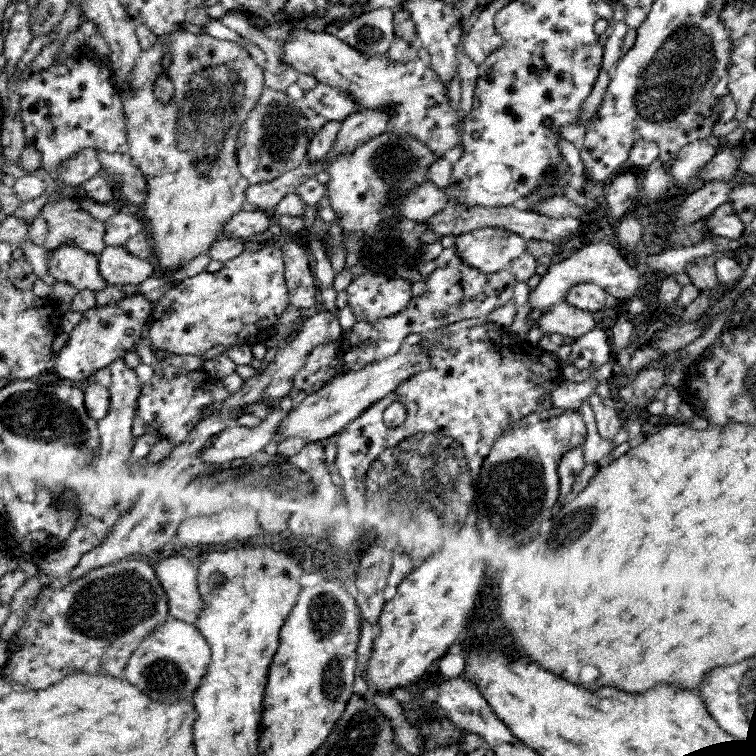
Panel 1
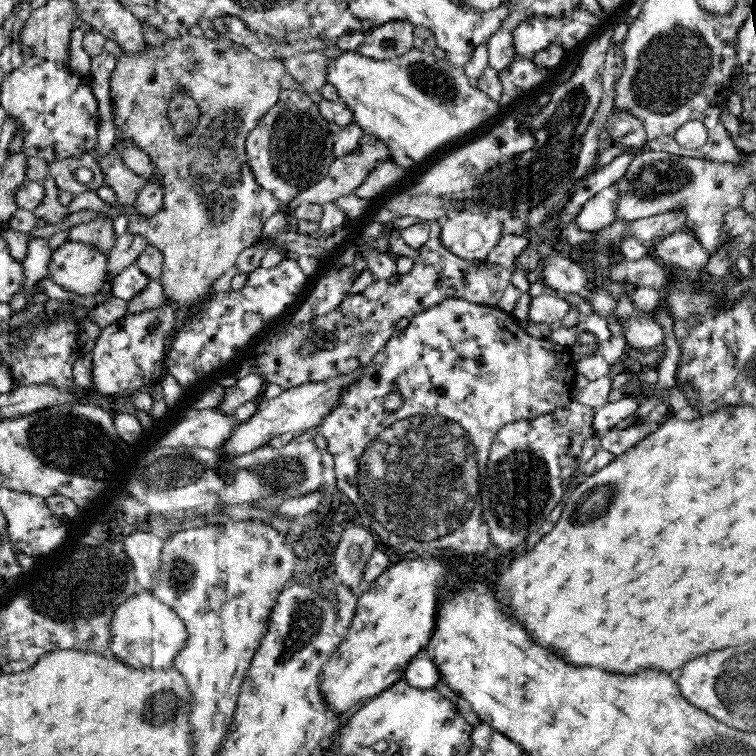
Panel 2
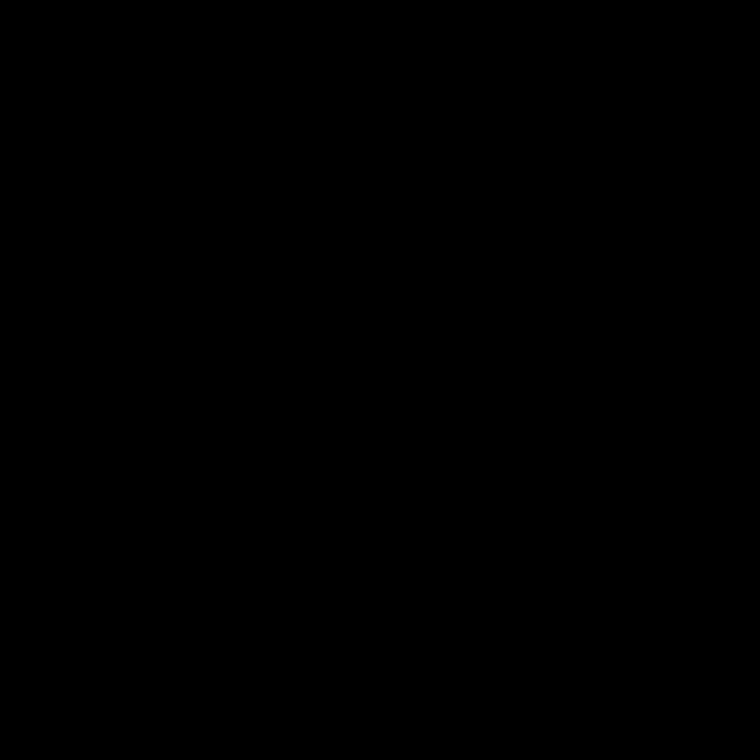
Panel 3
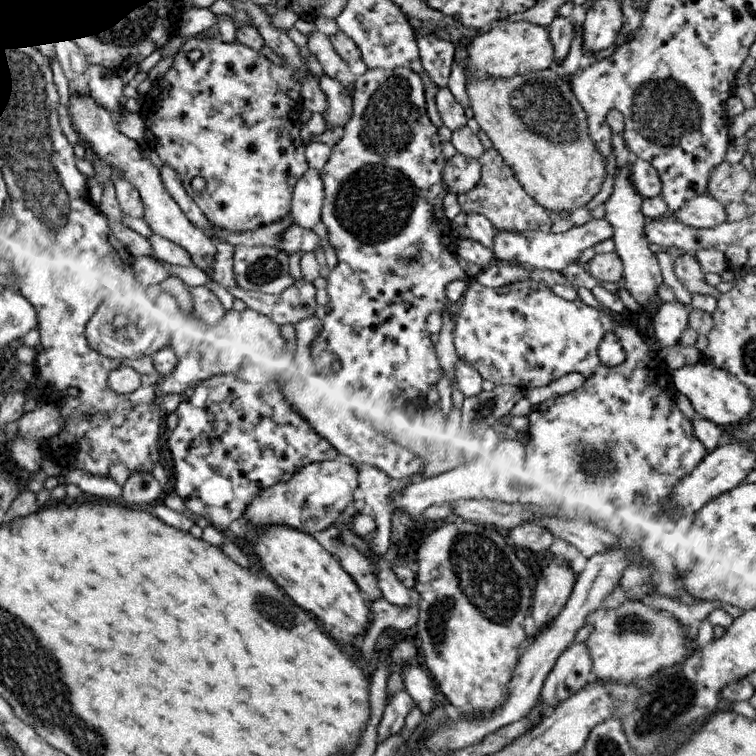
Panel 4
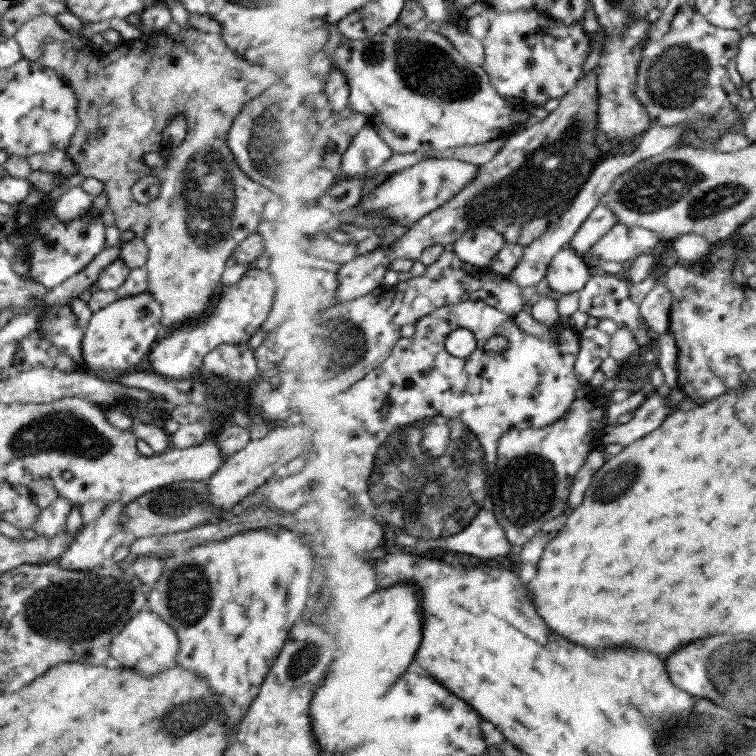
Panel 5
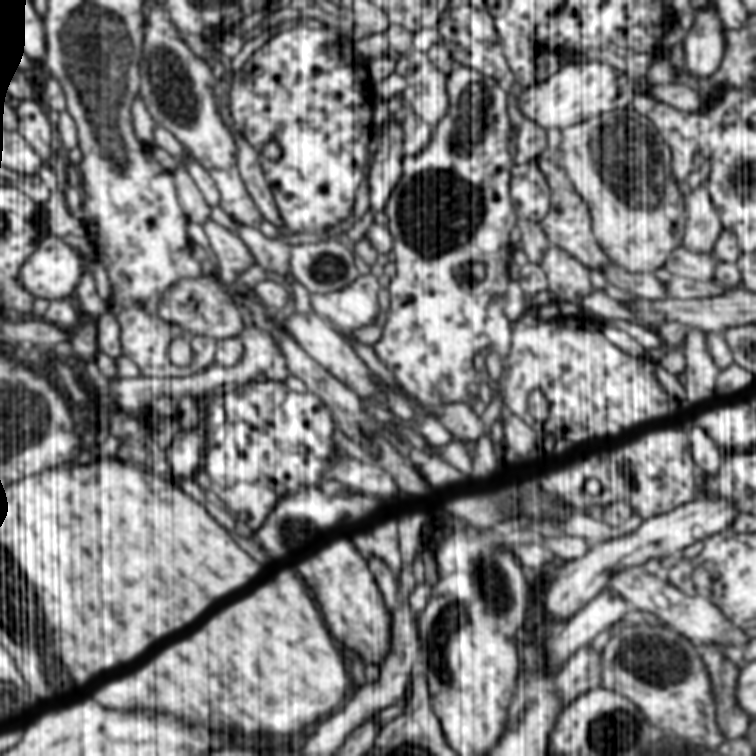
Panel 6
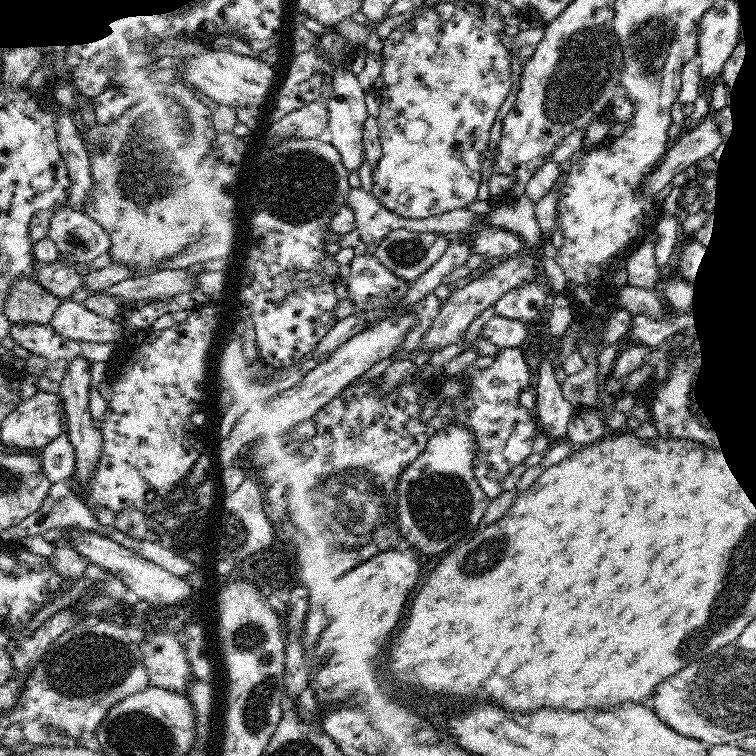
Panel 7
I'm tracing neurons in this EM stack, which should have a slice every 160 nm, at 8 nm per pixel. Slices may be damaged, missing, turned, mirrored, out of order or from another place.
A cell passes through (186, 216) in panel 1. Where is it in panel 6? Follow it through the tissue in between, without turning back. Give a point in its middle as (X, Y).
(618, 165)

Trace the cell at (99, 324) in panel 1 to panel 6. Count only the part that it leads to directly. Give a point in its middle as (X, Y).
(729, 423)

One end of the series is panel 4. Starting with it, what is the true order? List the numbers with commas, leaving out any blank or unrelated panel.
4, 6, 7, 1, 2, 5

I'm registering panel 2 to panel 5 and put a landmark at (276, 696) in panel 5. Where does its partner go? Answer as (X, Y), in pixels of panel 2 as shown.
(266, 678)

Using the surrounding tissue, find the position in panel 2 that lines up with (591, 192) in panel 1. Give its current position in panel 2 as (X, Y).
(586, 180)

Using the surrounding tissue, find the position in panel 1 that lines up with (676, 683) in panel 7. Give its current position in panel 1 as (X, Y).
(740, 686)

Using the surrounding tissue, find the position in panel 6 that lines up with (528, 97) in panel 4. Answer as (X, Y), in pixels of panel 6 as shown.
(611, 136)

